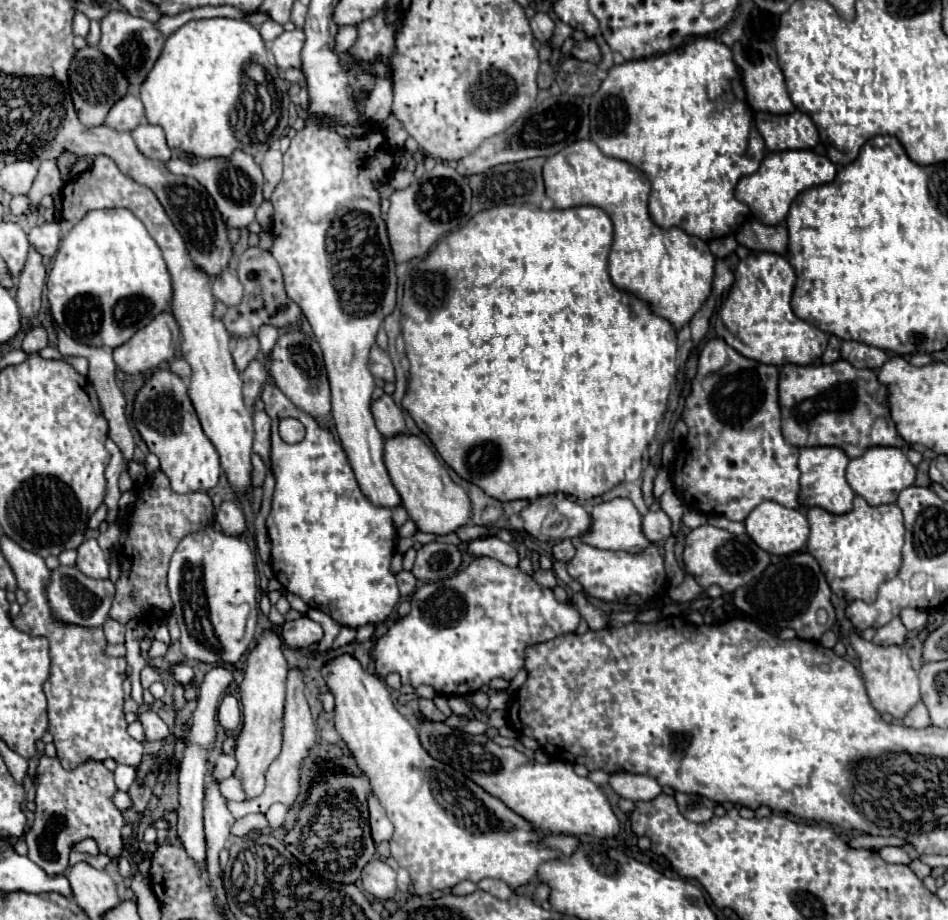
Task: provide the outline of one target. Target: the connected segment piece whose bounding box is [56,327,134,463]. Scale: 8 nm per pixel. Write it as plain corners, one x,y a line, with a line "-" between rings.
56,327
56,337
58,337
58,351
62,355
74,355
74,357
86,357
88,363
90,363
90,371
92,371
92,385
96,389
96,395
98,395
98,401
100,401
100,407
102,407
102,413
108,421
108,437
120,447
120,451
124,451
124,461
130,463
132,457
134,457
134,439
132,439
132,431
128,427
128,421
126,421
126,413
124,413
124,407
126,407
126,401
122,397
122,391
120,387
116,385
116,379
114,379
114,371
116,371
116,365
114,365
114,359
112,359
112,353
108,349
102,349
102,347
88,347
88,345
82,345
82,343
76,343
74,339
70,339
64,331
60,331

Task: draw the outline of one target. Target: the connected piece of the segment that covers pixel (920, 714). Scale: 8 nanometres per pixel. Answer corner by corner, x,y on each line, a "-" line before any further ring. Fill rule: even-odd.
918,703
906,717
904,717
904,725
906,727
916,727
916,729
924,729
924,727
930,727
930,717
928,717
928,711
922,703

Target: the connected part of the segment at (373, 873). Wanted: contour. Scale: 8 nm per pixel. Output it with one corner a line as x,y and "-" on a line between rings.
374,859
362,871
362,887
376,899
390,899
396,893
396,871
384,861

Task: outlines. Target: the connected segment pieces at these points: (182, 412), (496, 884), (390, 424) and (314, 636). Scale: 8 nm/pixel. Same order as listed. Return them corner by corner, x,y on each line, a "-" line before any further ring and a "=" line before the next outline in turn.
168,369
154,371
154,375
136,393
132,421
148,445
148,451
160,459
160,469
166,473
176,493
208,491
218,483
218,453
200,427
194,405
188,397
188,385
176,373
=
482,879
482,881
478,883
478,887
480,887
482,891
488,891
488,893
496,895
498,899
510,899
510,897
514,895
514,891
512,891
504,881
500,881
500,879
=
384,395
378,401
372,401
372,415
374,415
376,427
384,439
392,439
392,437
406,433
402,409
396,407
396,403
392,401
390,395
=
300,617
296,621
286,621
280,629
280,637
288,647
298,647
306,649
322,639
322,625
312,621
310,617

